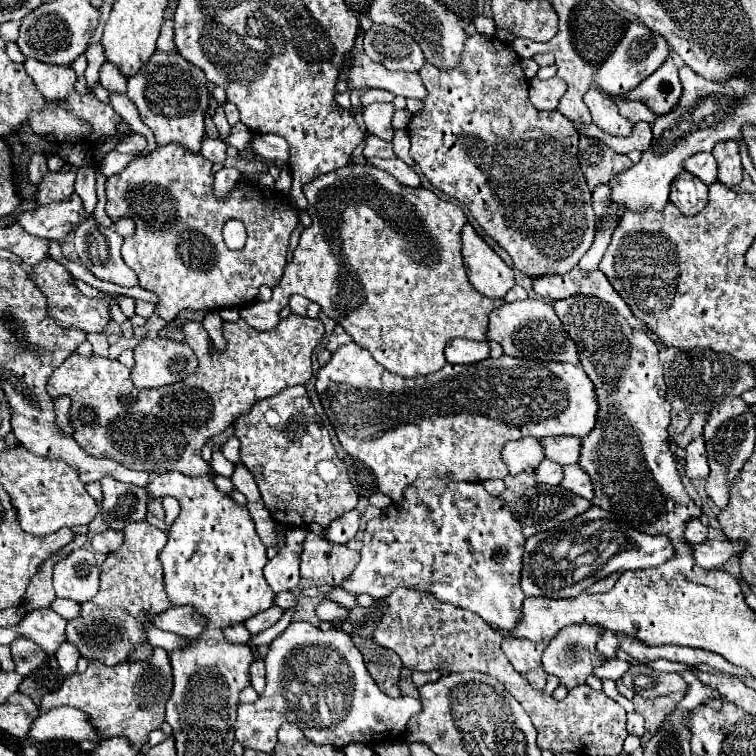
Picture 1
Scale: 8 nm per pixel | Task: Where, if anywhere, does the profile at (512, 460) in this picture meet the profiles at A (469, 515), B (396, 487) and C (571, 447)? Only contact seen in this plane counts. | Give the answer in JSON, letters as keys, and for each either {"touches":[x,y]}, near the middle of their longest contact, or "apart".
{"A":"apart","B":{"touches":[508,441]},"C":{"touches":[541,447]}}

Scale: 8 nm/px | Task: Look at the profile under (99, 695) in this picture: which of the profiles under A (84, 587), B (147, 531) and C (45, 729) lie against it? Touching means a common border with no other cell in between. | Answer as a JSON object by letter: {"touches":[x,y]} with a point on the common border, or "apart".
{"A":"apart","B":{"touches":[108,665]},"C":{"touches":[79,709]}}

